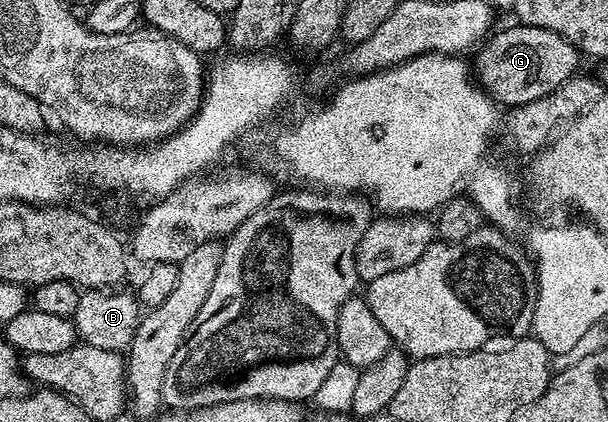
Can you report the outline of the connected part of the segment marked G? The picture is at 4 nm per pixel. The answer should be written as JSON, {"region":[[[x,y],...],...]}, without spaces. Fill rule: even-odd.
{"region":[[[519,23],[517,27],[506,28],[503,32],[495,31],[477,49],[478,57],[472,60],[472,72],[482,91],[495,104],[507,109],[536,102],[536,98],[550,94],[552,90],[556,90],[556,86],[568,82],[579,71],[578,49],[560,34],[523,23]]]}

